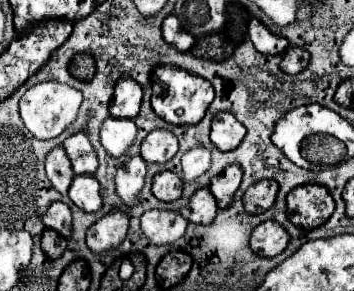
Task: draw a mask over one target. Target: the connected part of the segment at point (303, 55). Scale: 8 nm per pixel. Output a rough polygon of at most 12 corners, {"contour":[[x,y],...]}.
{"contour":[[288,47],[280,69],[296,75],[308,65],[308,55],[300,47]]}

